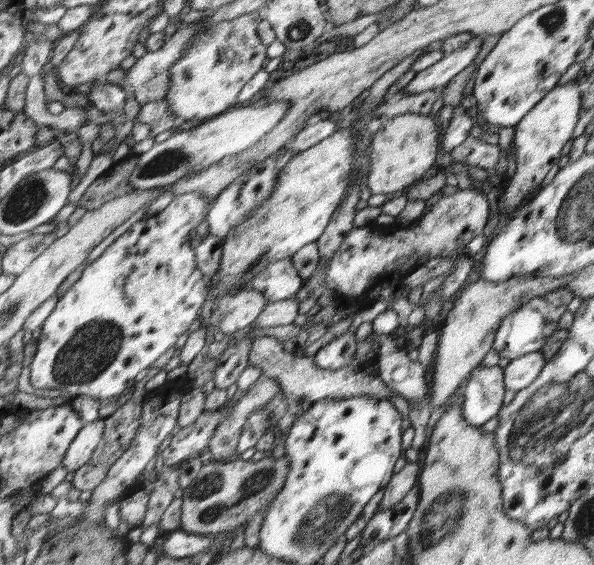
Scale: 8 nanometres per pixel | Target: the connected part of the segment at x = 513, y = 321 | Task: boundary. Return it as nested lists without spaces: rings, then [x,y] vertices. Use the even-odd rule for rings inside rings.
[[[560,287],[556,291],[550,291],[550,293],[526,301],[512,315],[508,313],[504,317],[500,328],[496,331],[495,344],[492,345],[492,348],[498,352],[500,357],[508,358],[511,361],[533,353],[533,351],[539,351],[544,346],[546,338],[559,330],[558,321],[566,313],[568,304],[573,297],[574,293],[570,289]]]

